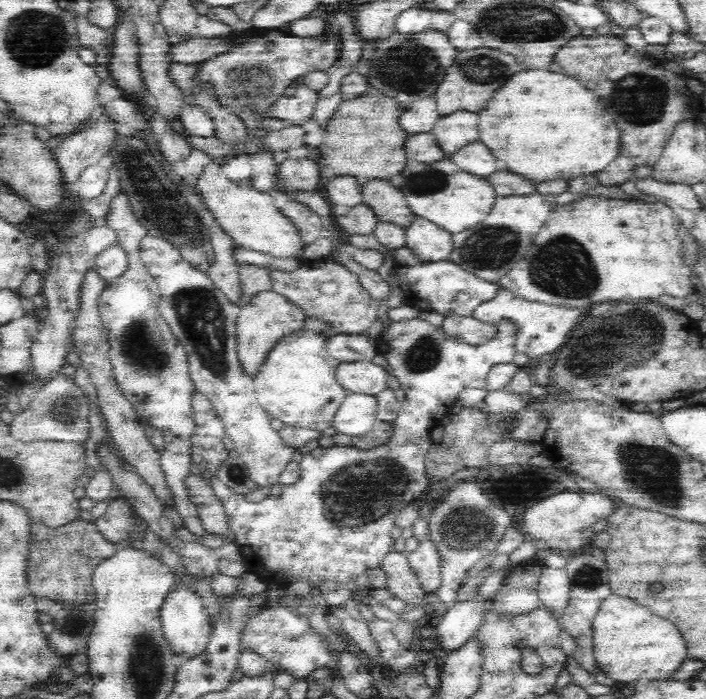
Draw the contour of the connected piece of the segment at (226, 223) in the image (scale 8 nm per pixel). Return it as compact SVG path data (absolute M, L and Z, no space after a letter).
M212 161L196 176L196 191L205 208L214 215L216 224L228 235L233 244L246 250L263 252L278 258L290 258L302 252L298 231L292 223L274 207L269 192L256 190L252 185L230 180L218 163Z

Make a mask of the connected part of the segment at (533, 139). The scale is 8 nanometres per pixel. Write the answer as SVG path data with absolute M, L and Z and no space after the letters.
M526 70L508 78L492 100L478 112L480 118L480 142L486 144L498 160L504 160L508 170L524 176L526 180L570 180L580 174L594 174L606 168L618 156L618 128L610 114L602 112L594 94L574 78L566 78L548 70Z

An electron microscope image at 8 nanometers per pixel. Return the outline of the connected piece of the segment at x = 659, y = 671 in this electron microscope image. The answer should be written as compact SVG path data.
M610 593L610 596L603 600L596 615L593 629L596 662L616 682L636 682L644 676L648 676L650 680L666 680L682 666L682 662L688 656L688 646L686 646L684 636L670 620L650 612L648 606L634 604L632 598L624 598L618 594Z

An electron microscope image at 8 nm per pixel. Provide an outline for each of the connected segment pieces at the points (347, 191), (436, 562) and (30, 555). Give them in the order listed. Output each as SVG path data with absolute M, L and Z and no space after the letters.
M340 176L330 180L326 186L327 203L333 216L344 216L350 208L362 204L360 186L352 176Z
M420 540L414 552L406 553L410 568L427 594L435 594L440 584L440 556L430 540Z
M86 516L58 528L50 528L31 519L28 522L28 544L24 575L29 594L37 599L46 597L76 604L95 602L94 569L100 560L112 556L117 550L114 543L108 542Z

